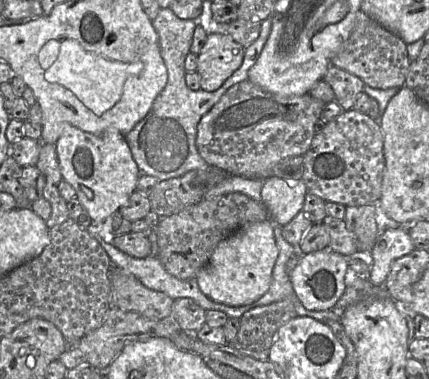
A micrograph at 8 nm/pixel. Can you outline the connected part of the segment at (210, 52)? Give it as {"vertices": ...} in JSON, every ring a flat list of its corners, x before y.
{"vertices":[[208,34,197,55,200,89,215,91,242,65,245,47,228,34]]}

